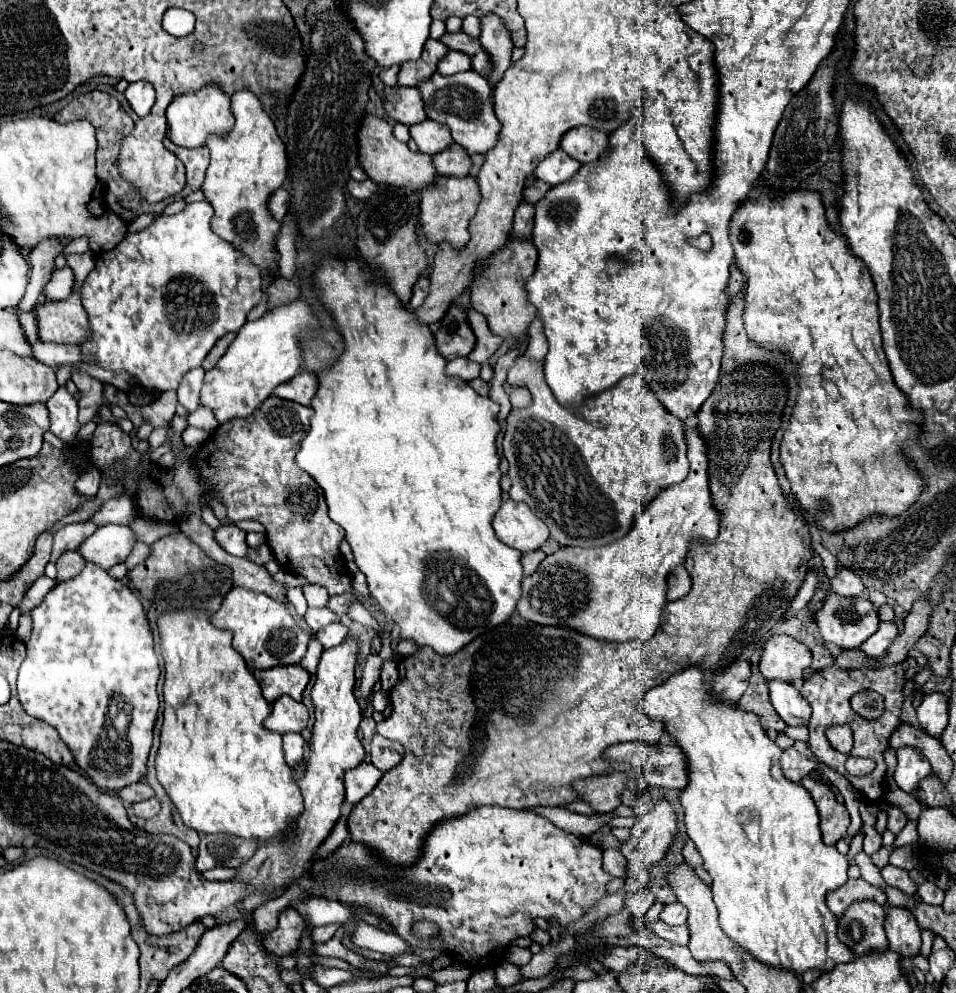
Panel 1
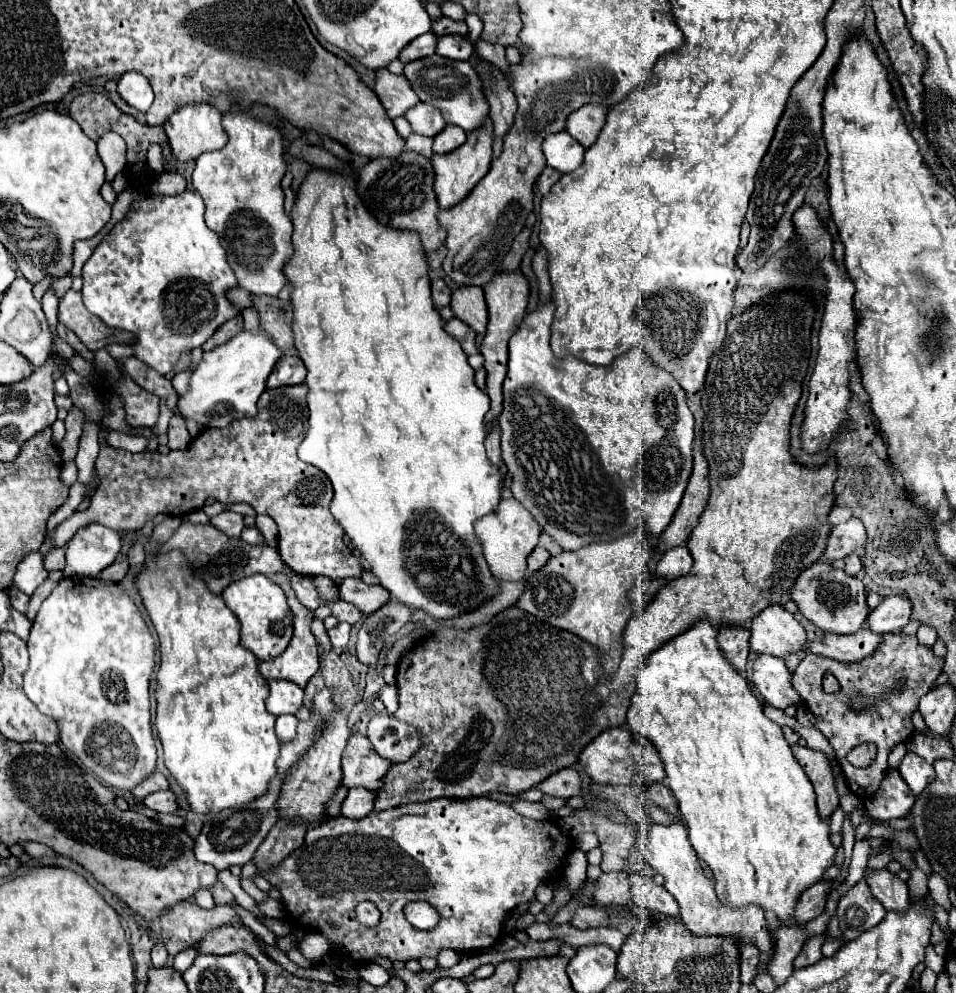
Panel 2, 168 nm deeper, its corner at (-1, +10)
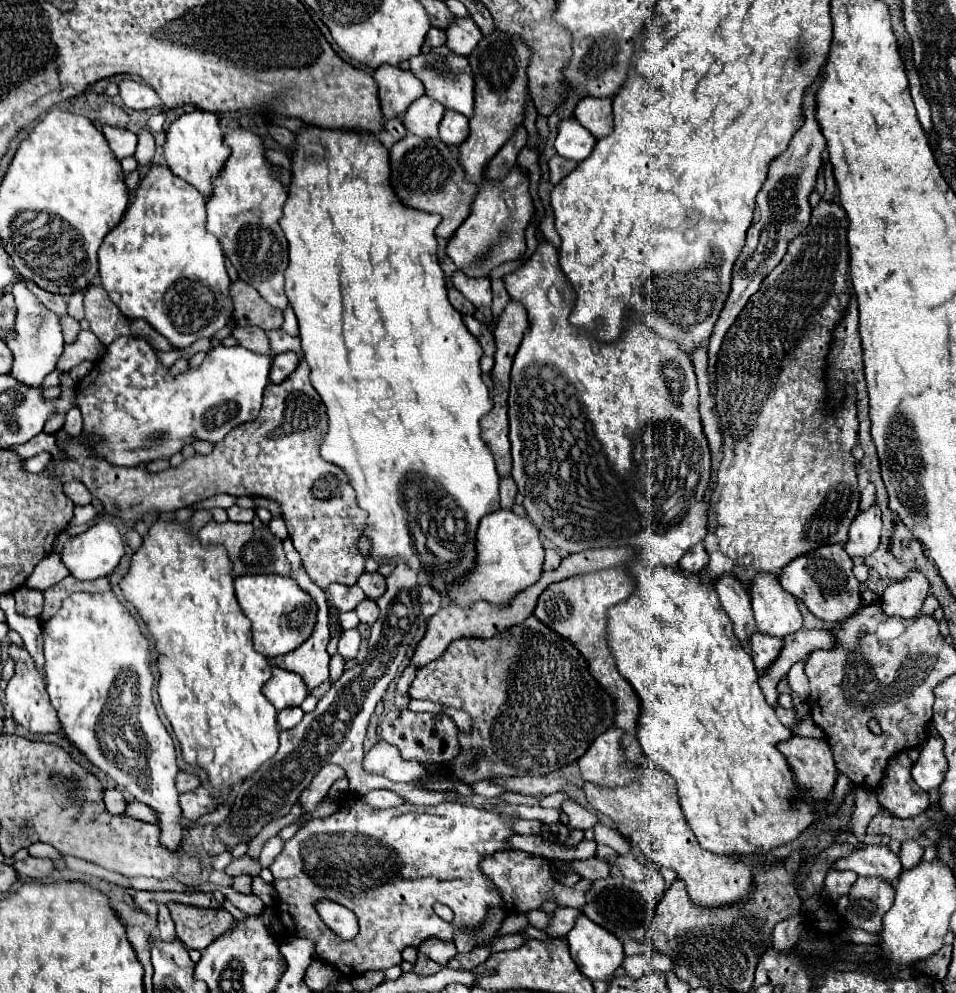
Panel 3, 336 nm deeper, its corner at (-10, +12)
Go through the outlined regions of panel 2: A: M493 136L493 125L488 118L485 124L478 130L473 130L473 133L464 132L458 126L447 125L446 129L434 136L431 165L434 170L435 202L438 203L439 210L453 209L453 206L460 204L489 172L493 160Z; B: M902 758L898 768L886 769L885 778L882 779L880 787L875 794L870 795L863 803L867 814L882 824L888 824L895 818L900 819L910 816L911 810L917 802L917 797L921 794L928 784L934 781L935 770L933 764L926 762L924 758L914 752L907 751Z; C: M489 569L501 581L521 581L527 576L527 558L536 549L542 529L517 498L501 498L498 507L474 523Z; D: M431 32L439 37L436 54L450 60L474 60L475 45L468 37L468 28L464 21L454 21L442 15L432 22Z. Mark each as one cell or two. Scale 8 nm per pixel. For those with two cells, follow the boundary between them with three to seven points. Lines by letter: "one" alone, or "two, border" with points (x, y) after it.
A: two, border (467, 133), (466, 139), (458, 148), (448, 153), (434, 154)
B: two, border (897, 768), (902, 780), (916, 797)
C: one
D: two, border (439, 37), (450, 33), (458, 33), (468, 38)

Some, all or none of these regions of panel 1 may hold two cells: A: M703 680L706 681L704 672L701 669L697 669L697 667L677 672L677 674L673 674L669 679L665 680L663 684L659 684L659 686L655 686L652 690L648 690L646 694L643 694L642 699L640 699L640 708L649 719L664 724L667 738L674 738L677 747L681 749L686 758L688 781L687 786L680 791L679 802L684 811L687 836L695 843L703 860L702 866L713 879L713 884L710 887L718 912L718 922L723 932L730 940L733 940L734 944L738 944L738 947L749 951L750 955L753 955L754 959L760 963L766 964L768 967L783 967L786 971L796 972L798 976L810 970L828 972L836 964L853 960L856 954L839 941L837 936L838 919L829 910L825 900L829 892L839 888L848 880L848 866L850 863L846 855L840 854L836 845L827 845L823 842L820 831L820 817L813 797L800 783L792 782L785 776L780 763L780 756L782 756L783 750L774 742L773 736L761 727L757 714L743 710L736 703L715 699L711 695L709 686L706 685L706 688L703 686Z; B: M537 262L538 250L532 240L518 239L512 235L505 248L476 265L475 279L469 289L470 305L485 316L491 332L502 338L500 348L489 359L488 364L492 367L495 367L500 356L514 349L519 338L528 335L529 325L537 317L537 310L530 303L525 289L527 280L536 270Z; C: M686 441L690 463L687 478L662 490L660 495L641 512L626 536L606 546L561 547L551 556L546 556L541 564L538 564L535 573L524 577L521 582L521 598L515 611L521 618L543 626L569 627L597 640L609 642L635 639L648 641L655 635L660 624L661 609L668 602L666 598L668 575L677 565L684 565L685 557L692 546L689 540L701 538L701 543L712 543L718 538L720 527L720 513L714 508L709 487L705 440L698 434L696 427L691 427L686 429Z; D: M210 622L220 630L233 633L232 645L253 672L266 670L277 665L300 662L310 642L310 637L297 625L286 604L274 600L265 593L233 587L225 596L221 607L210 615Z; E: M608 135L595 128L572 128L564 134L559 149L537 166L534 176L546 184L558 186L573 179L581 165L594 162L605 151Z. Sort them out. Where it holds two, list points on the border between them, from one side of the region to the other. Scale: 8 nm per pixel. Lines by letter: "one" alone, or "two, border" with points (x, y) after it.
A: one
B: one
C: one
D: one
E: two, border (560, 146), (571, 155), (582, 164)

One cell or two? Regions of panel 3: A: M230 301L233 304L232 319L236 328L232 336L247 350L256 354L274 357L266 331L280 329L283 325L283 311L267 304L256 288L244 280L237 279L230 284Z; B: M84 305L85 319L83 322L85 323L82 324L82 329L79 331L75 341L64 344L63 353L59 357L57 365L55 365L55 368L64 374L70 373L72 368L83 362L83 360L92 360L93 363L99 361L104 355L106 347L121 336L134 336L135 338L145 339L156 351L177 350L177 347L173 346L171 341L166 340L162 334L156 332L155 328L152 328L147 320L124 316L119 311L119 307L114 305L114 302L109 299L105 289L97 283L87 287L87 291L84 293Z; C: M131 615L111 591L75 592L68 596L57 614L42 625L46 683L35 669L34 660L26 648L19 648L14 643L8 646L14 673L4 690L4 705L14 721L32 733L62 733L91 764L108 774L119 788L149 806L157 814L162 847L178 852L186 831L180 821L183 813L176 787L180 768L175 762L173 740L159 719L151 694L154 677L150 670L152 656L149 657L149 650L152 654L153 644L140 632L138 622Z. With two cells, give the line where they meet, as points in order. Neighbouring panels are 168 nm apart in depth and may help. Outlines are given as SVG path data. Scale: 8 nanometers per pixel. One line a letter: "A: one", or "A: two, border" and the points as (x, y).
A: two, border (237, 326), (258, 326), (265, 331)
B: two, border (84, 323), (94, 335), (105, 347)
C: two, border (45, 683), (44, 686), (49, 701), (60, 722), (61, 732)

